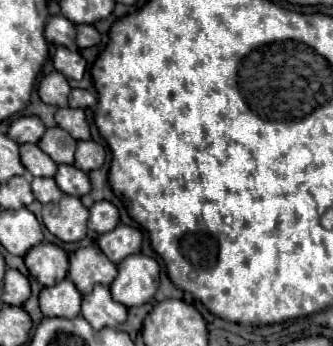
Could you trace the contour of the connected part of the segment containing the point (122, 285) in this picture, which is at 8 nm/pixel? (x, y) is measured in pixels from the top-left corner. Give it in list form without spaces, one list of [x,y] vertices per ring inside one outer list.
[[[133,254],[133,258],[125,258],[125,262],[119,262],[117,266],[119,274],[109,286],[113,300],[131,308],[141,306],[155,296],[159,286],[159,264],[153,258]]]

